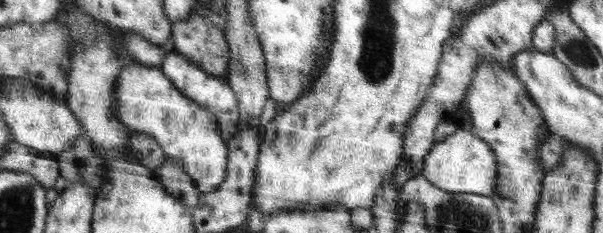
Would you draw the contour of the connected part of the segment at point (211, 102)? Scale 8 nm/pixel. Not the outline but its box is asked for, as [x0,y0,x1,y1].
[159,52,240,142]

